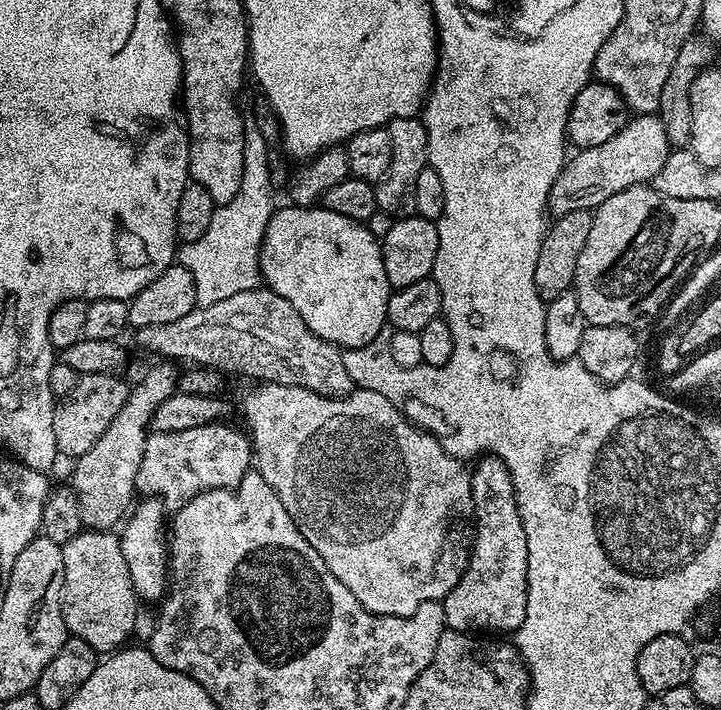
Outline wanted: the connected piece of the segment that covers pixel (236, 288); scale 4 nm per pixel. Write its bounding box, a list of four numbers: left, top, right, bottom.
[178,114,274,308]

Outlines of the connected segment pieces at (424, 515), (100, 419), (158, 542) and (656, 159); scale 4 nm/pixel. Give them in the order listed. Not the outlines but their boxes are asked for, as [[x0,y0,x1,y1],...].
[[244,383,474,616],[54,373,130,458],[119,498,170,602],[548,114,670,217]]

